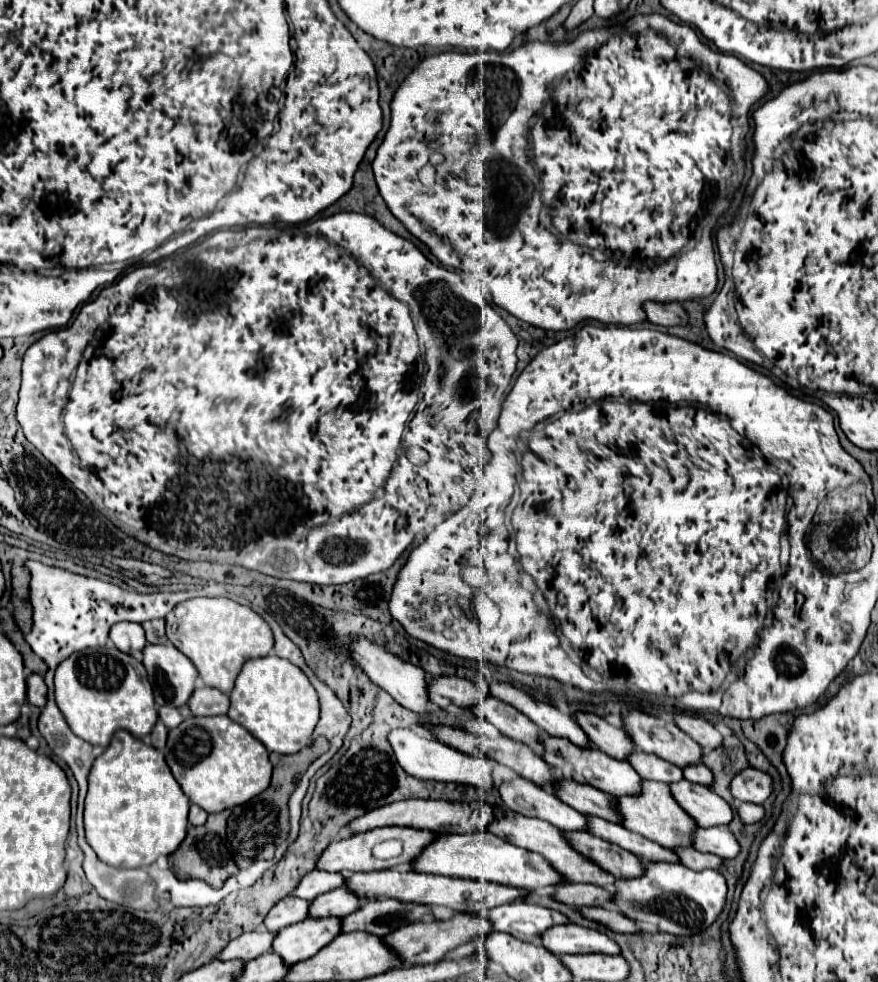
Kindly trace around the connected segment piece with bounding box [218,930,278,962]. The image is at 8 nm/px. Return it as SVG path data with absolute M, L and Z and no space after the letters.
M254 930L254 932L246 932L242 936L238 936L236 940L232 940L220 954L218 960L254 960L260 954L270 950L270 944L274 942L274 936L278 932L262 932L262 930Z

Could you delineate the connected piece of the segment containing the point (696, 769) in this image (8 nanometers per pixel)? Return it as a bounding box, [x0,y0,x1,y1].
[684,764,714,786]

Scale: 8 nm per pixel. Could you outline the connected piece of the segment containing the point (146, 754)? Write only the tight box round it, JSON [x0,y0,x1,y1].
[84,730,190,868]

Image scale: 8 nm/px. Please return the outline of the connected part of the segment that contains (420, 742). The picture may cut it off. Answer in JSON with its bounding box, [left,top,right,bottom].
[390,728,496,792]

